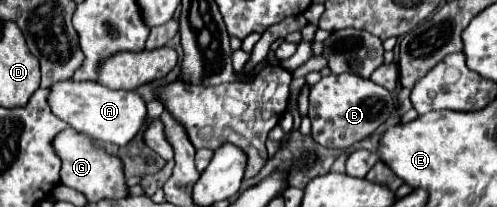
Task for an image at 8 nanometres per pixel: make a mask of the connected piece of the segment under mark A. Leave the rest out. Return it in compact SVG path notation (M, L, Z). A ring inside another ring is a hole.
M59 81L51 87L51 111L75 131L85 133L97 141L125 147L135 139L147 119L145 101L137 91L113 91L93 81Z

